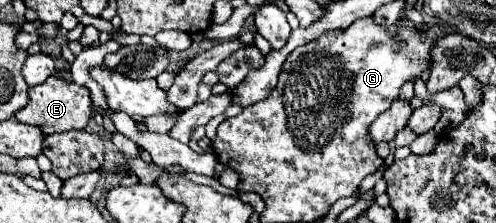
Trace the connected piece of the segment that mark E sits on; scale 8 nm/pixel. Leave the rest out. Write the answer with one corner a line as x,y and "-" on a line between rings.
52,75
42,85
28,89
28,103
16,113
16,119
28,125
38,127
44,135
60,133
60,131
72,131
72,129
84,129
92,111
90,91
86,87
80,87
76,83
66,83
60,77

